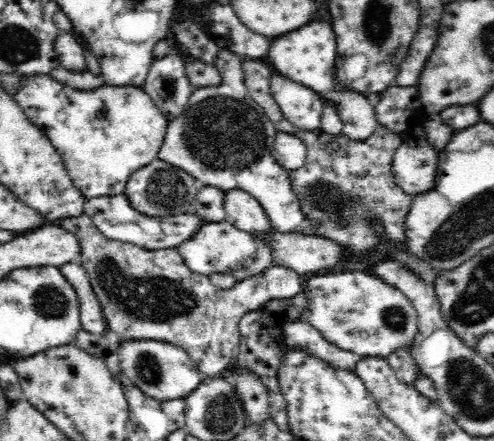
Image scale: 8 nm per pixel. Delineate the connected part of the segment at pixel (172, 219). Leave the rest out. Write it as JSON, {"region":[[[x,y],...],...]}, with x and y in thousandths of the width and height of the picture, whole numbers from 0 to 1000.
{"region":[[[253,440],[194,447],[170,460],[170,483],[206,524],[213,537],[257,553],[279,556],[300,567],[358,565],[372,546],[387,542],[417,501],[387,481],[350,485],[338,492],[302,492],[269,474]]]}

